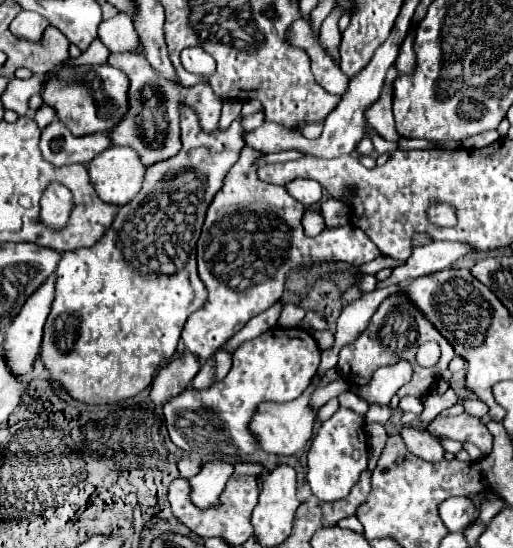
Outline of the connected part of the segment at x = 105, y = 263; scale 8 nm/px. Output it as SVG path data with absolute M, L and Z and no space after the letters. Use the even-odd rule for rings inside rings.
M181 106L181 152L169 160L161 160L157 164L151 164L145 172L145 184L141 188L141 192L127 202L125 206L119 208L117 218L113 220L111 228L105 232L105 236L91 248L79 248L79 250L69 250L63 252L59 266L57 266L57 290L55 290L55 302L51 308L51 314L47 318L45 324L45 334L43 334L43 344L41 344L41 358L45 362L45 368L49 370L49 378L57 380L65 386L65 390L75 398L81 400L85 404L109 404L109 402L119 402L125 398L131 398L139 392L143 392L151 380L153 374L167 362L173 358L181 330L185 326L185 320L189 318L189 314L195 310L195 290L189 278L189 268L197 264L195 260L195 246L197 246L197 238L201 234L201 226L205 220L205 212L213 200L213 196L219 192L219 188L223 186L223 178L225 174L231 170L231 166L237 162L241 148L245 146L243 142L243 128L241 128L241 118L237 118L235 122L231 122L231 126L227 130L215 128L213 132L205 132L199 124L199 116L193 108L189 106Z

